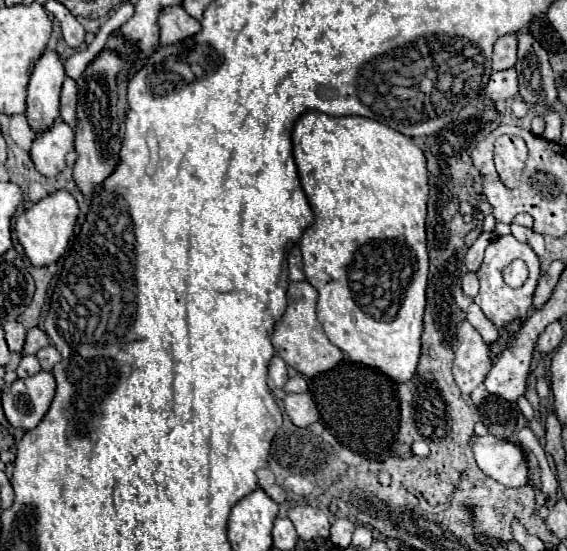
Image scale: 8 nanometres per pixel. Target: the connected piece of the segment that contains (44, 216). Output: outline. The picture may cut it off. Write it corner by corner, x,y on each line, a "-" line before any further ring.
56,191
48,197
44,197
42,201
34,203
22,215
18,215
18,219
16,219
16,237
18,237
20,245
24,247
26,259
34,267
46,267
46,265
58,261
64,255
64,251
68,247
68,241
74,233
78,213
80,213
80,209
78,209
76,199
68,191

